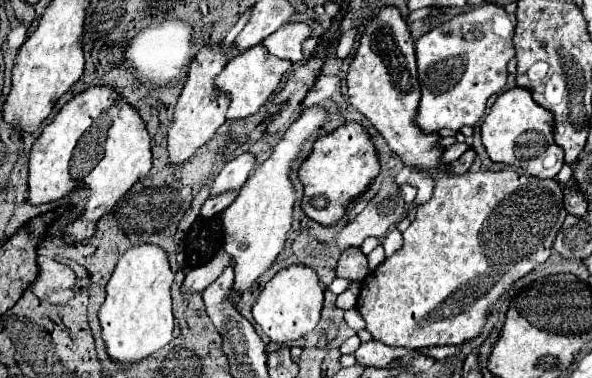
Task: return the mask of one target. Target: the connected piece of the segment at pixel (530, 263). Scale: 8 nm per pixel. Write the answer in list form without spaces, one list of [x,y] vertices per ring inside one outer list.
[[[484,171],[484,173],[464,173],[464,175],[444,175],[442,173],[442,177],[438,173],[434,177],[432,199],[416,209],[416,219],[402,233],[402,237],[404,237],[402,249],[396,251],[390,259],[386,259],[374,273],[368,273],[366,279],[362,281],[360,297],[358,297],[358,311],[366,319],[366,329],[372,333],[372,337],[376,341],[382,341],[386,345],[414,347],[414,349],[438,347],[438,345],[460,345],[460,343],[480,335],[494,305],[514,285],[514,281],[528,275],[536,267],[544,265],[546,259],[550,257],[550,249],[554,245],[554,239],[556,239],[556,235],[558,235],[566,215],[568,215],[564,209],[564,203],[562,203],[562,195],[564,195],[564,185],[560,185],[556,179],[538,179],[538,177],[518,175],[514,171]]]

